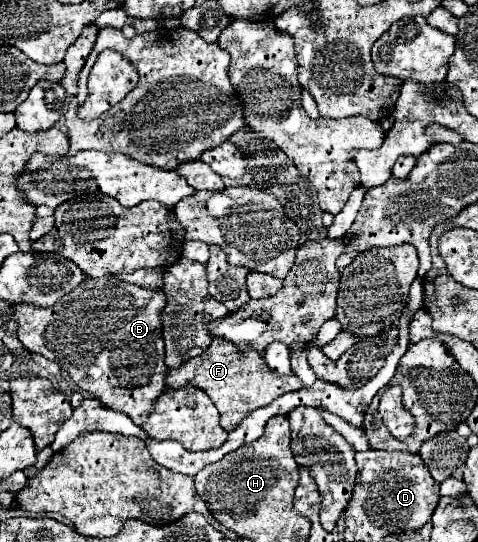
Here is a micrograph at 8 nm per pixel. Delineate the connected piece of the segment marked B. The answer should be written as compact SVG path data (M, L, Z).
M112 276L88 278L68 296L60 298L50 308L16 304L16 316L20 322L18 338L30 352L38 352L48 360L56 360L62 370L74 380L78 388L96 396L104 406L120 410L132 418L134 424L142 426L148 420L158 396L162 394L166 364L164 364L164 342L160 328L160 312L166 306L162 290L150 290L126 284Z

